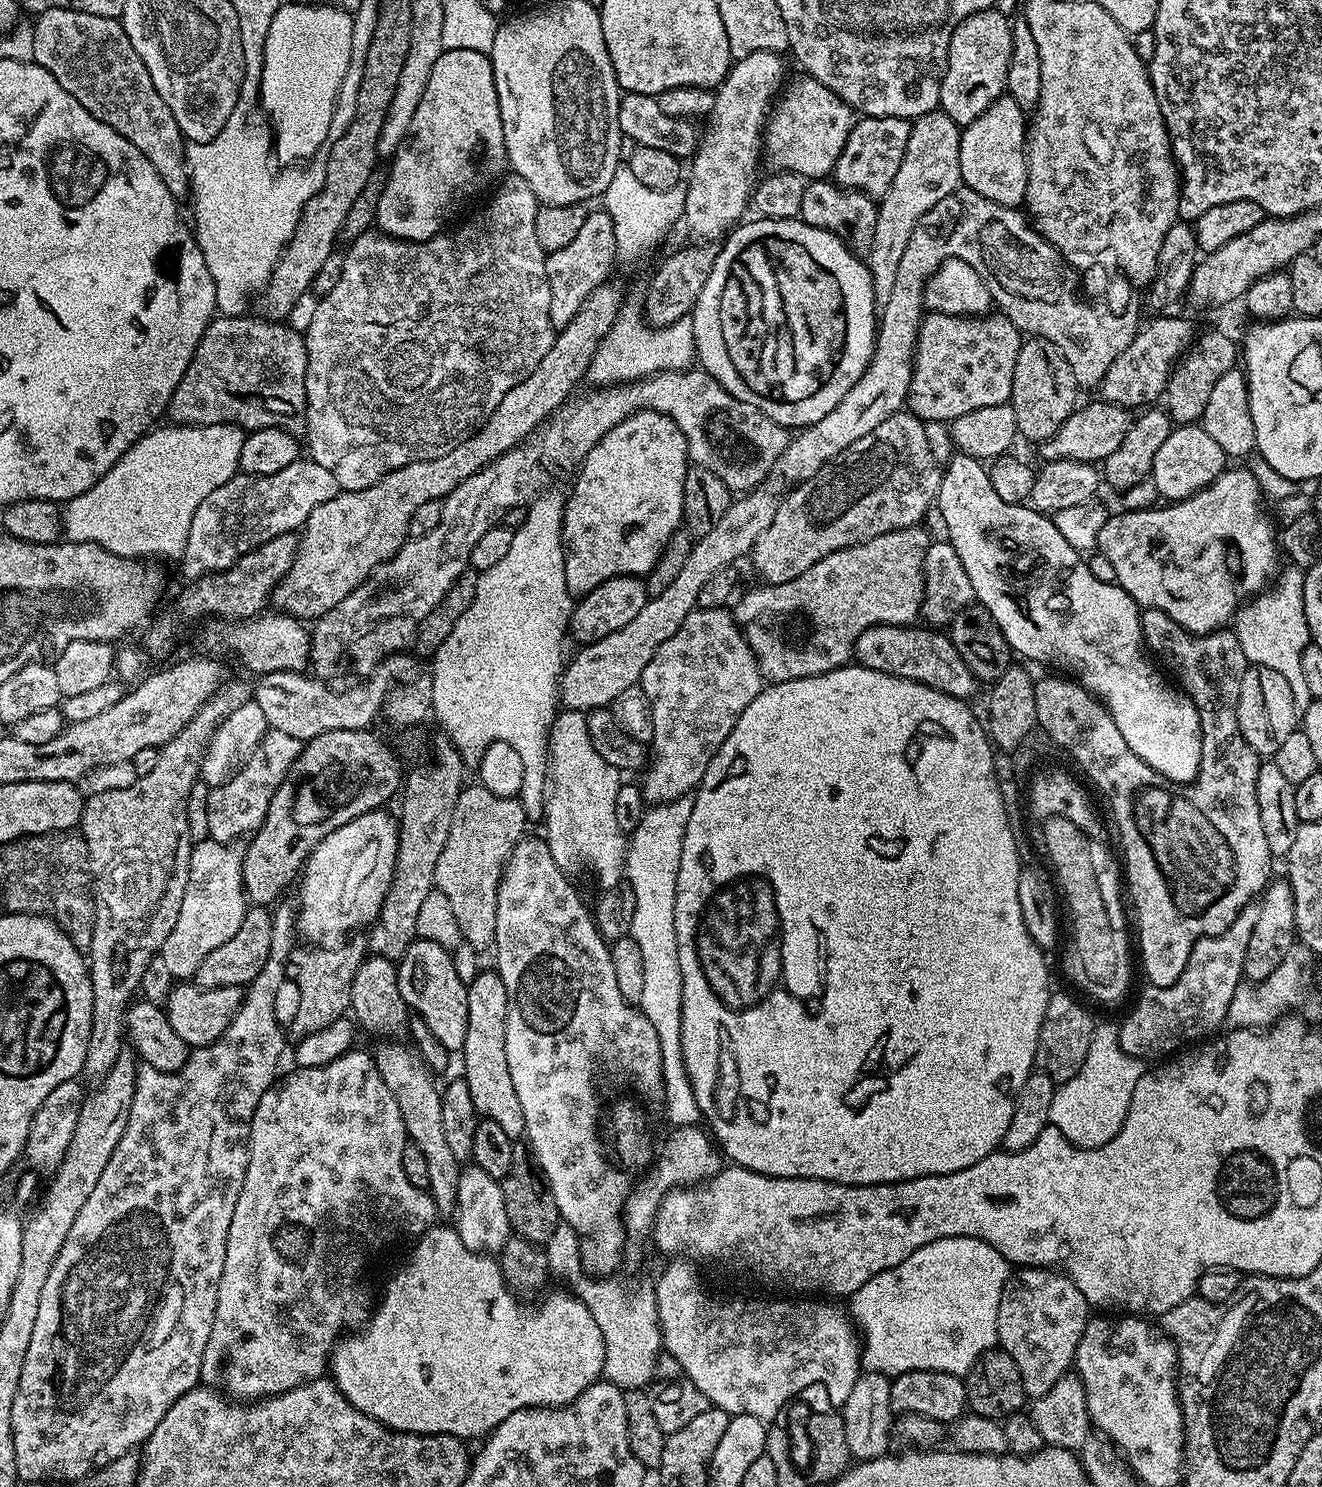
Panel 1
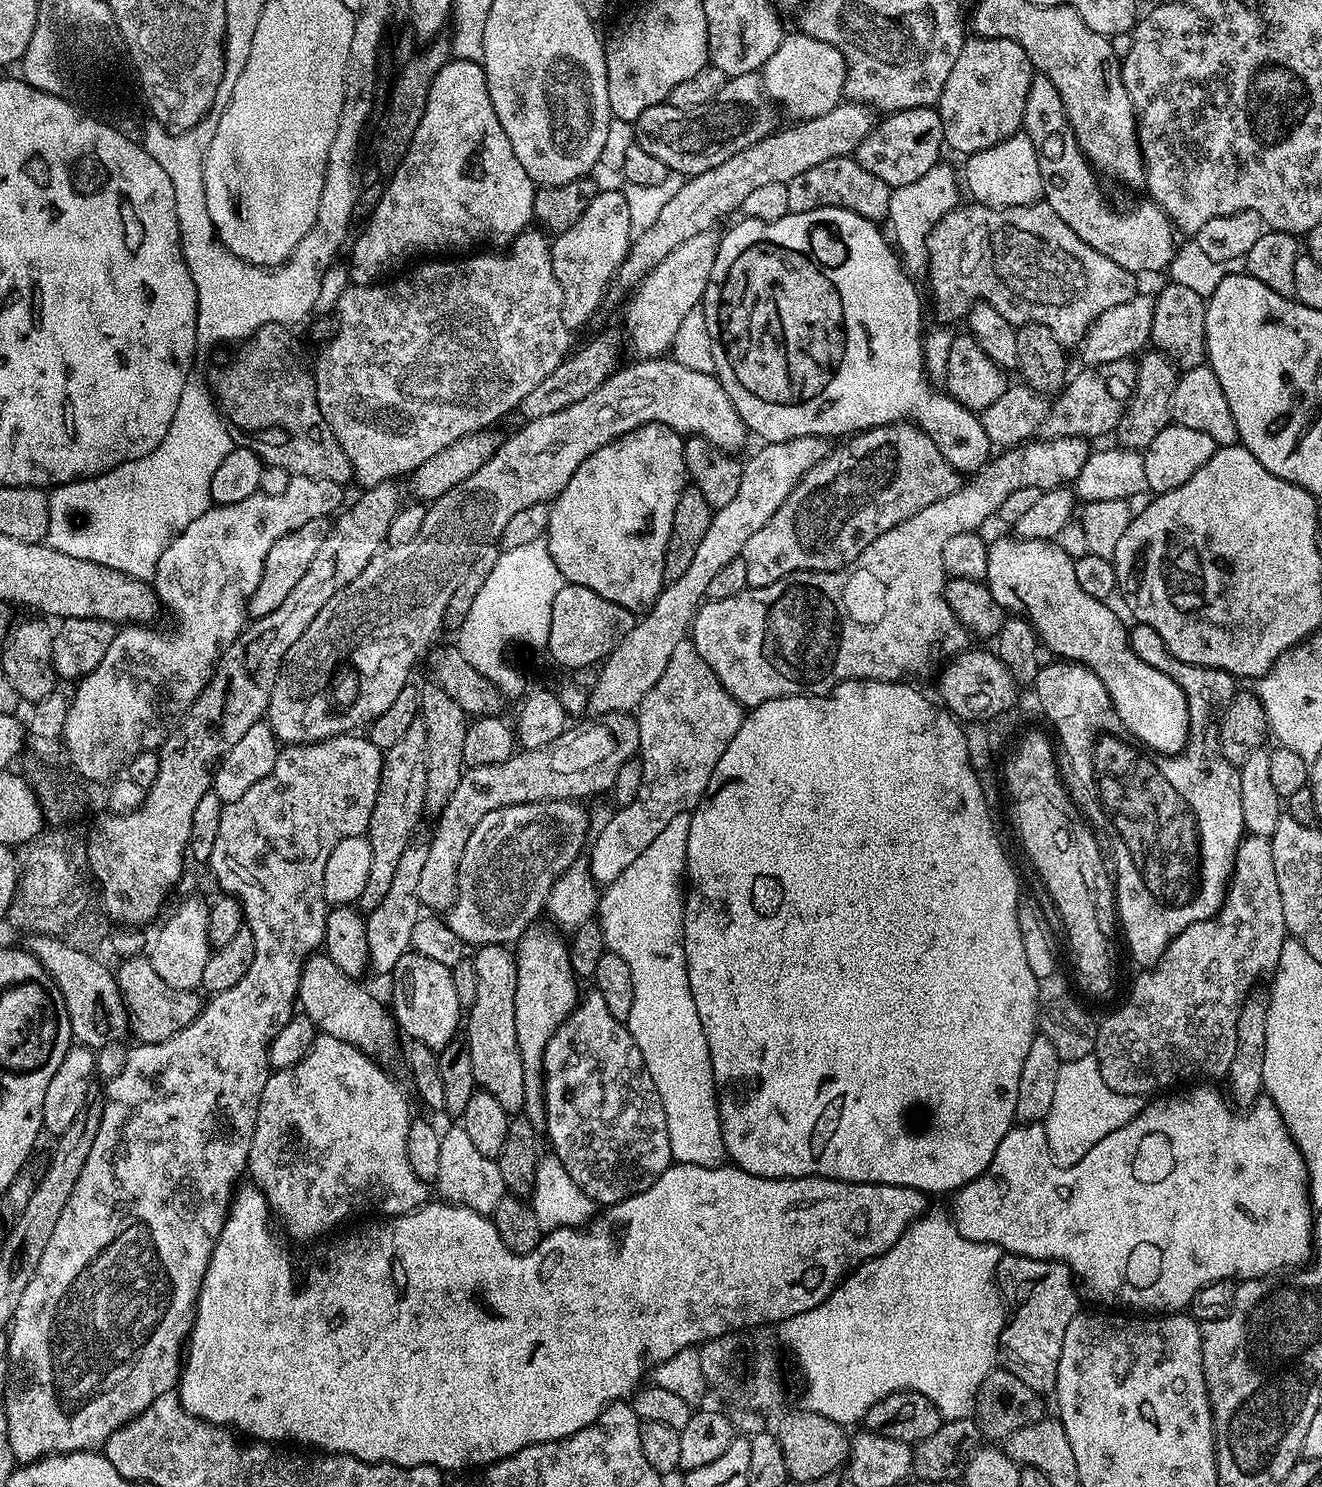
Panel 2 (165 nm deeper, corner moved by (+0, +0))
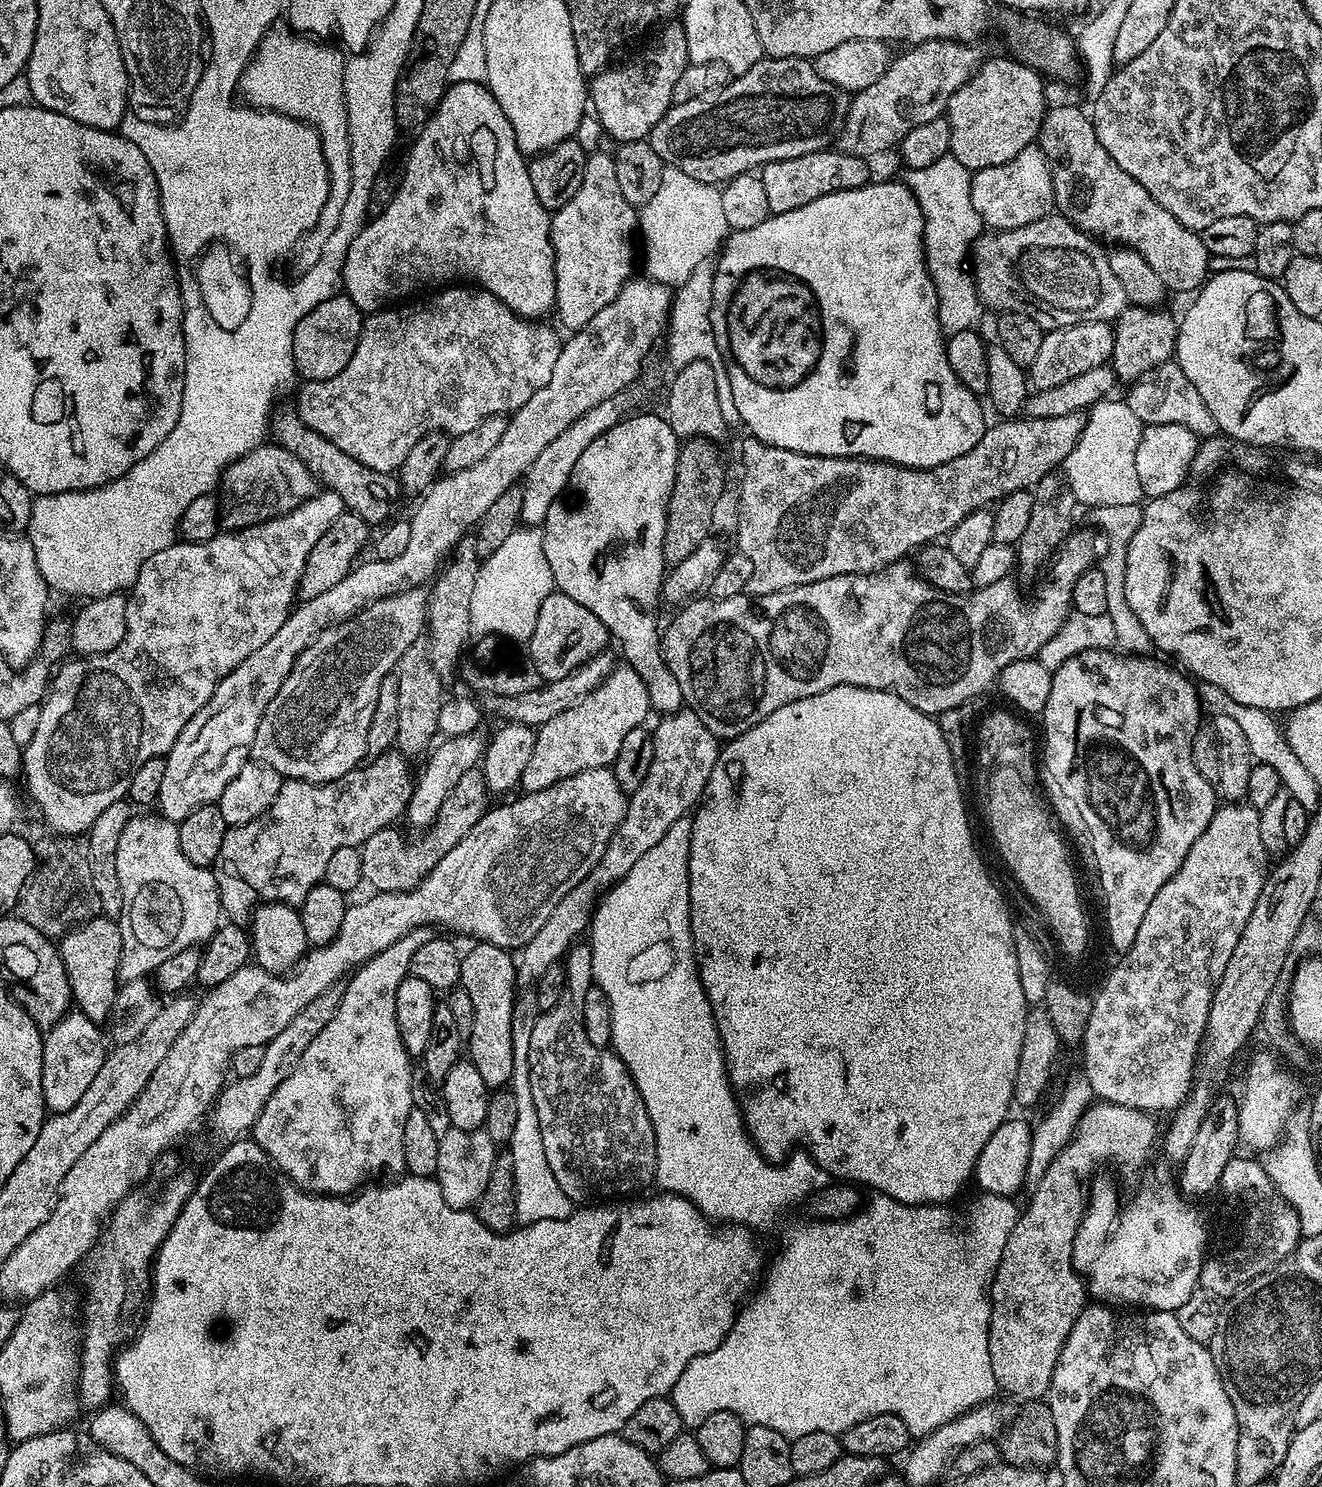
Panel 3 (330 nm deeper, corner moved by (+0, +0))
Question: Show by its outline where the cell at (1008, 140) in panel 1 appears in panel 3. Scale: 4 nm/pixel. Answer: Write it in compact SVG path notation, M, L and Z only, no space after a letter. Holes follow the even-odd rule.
M1038 146L1014 154L1014 158L1010 158L1010 162L1002 162L1002 166L977 168L972 172L970 199L974 201L974 210L978 210L980 221L988 230L1005 232L1038 222L1038 218L1053 211L1053 194L1050 166L1046 162L1046 154L1042 154Z

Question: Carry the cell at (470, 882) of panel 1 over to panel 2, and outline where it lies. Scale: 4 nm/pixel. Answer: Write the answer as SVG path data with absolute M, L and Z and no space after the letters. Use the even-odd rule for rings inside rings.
M611 712L599 718L589 719L589 724L580 724L577 728L572 726L565 727L563 732L558 734L558 738L554 738L554 742L550 742L545 748L538 750L520 750L510 757L506 762L500 762L494 766L478 766L477 768L468 768L463 778L458 782L458 790L454 790L454 794L450 794L450 802L446 802L446 806L438 813L440 820L436 824L436 833L433 834L432 840L427 841L428 853L426 854L426 862L422 866L422 878L418 878L418 898L421 905L428 910L447 910L456 903L456 879L458 878L458 866L462 862L462 850L466 850L466 842L470 838L470 834L474 830L474 826L478 826L478 822L482 822L482 818L486 818L486 814L490 814L490 810L498 810L499 808L509 808L510 806L518 806L519 804L533 804L534 802L542 802L543 800L570 800L573 802L583 801L583 796L600 796L611 793L614 786L614 778L618 774L618 770L622 770L622 766L627 760L633 759L640 751L640 735L638 734L638 726L636 725L635 715L627 712Z

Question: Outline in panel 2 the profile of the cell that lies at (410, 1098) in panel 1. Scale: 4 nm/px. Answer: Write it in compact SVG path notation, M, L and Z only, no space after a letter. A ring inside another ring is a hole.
M313 954L300 970L298 1004L303 1015L311 1018L323 1035L344 1040L377 1061L385 1062L398 1052L396 1021L391 1011L385 1005L383 1008L360 983L359 979L342 974L327 954Z

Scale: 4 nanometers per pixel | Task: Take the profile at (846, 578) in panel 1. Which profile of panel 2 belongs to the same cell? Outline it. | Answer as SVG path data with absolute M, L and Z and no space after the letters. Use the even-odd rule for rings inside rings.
M1059 436L1031 440L1013 448L1003 449L975 473L969 479L971 480L969 483L967 481L958 490L954 490L954 494L946 494L946 498L938 498L938 502L926 506L926 510L918 510L914 518L906 518L906 522L894 526L894 530L886 530L882 538L870 542L870 546L862 550L860 557L849 568L839 568L836 572L795 572L765 588L747 587L742 594L734 594L734 598L708 600L701 604L696 610L696 617L692 619L691 644L696 647L696 653L703 658L706 666L714 670L718 682L722 682L724 689L748 710L758 707L762 702L783 696L822 696L831 692L843 680L895 680L900 682L905 678L912 678L908 676L928 676L931 672L939 673L942 666L947 665L952 657L960 655L969 647L968 640L970 641L968 629L962 622L958 622L954 610L950 610L948 597L944 594L948 575L942 562L942 553L947 539L954 538L957 534L979 531L984 522L999 513L1002 503L1006 502L1007 497L1015 490L1036 488L1040 491L1048 491L1073 483L1091 455L1092 450L1091 447L1088 448L1088 444L1089 441L1085 437Z

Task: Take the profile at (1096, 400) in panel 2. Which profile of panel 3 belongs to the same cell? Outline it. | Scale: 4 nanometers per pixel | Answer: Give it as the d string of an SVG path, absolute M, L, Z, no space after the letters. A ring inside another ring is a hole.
M1084 412L1074 414L1062 414L1062 418L1004 418L1001 424L989 423L985 427L982 438L978 438L978 446L974 450L966 450L962 458L954 458L942 462L942 466L933 468L904 468L901 464L887 464L885 460L862 460L854 456L815 456L814 454L802 454L794 450L782 450L770 448L761 440L748 438L748 441L740 448L740 456L744 459L744 481L740 484L740 513L736 516L736 544L735 547L746 558L750 558L754 570L750 573L747 595L765 596L774 594L778 590L790 590L794 586L802 586L810 582L822 582L822 578L834 578L835 576L857 576L863 572L879 572L888 564L903 561L907 552L915 553L929 542L939 541L947 537L948 533L962 522L971 512L977 512L980 508L988 508L995 505L1004 497L1035 488L1036 484L1044 476L1063 465L1065 458L1074 450L1078 438L1084 429L1086 419Z

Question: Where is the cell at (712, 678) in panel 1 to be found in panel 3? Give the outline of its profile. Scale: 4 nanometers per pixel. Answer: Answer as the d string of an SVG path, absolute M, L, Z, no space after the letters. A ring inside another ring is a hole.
M691 710L673 712L665 715L661 720L664 721L657 728L651 729L654 759L650 761L650 774L646 774L642 786L638 786L638 790L634 790L627 797L622 822L618 822L610 842L606 846L602 858L594 866L594 870L585 880L578 882L578 886L574 886L574 890L570 890L570 894L566 894L566 898L562 898L562 902L558 902L558 906L554 906L554 910L550 913L550 918L546 918L542 930L538 930L538 934L534 934L534 938L530 938L530 942L524 945L522 949L524 957L519 957L516 965L517 989L531 989L536 981L540 980L542 974L546 974L550 965L559 964L567 957L568 949L583 937L580 936L583 932L585 935L589 931L592 913L596 911L596 905L601 895L626 874L630 874L630 866L634 866L634 862L638 862L638 858L642 858L642 854L646 854L646 850L650 850L650 846L657 844L662 839L662 834L666 834L666 830L670 830L670 826L674 826L674 822L678 822L678 818L688 816L699 805L700 798L706 790L706 782L710 782L710 770L714 770L714 762L718 762L720 757L721 741L717 740L714 734L710 734L710 730L706 730L706 726L702 726L698 714L694 714Z

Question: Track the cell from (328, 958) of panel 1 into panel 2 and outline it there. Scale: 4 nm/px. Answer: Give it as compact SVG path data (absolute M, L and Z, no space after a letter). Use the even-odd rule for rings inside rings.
M419 718L410 722L406 734L395 746L384 752L384 765L380 775L378 798L374 798L374 814L366 829L366 838L370 842L370 874L366 877L366 890L354 902L361 913L367 914L386 898L390 890L390 881L394 878L398 858L413 841L412 834L420 815L425 815L424 799L426 798L426 726Z

